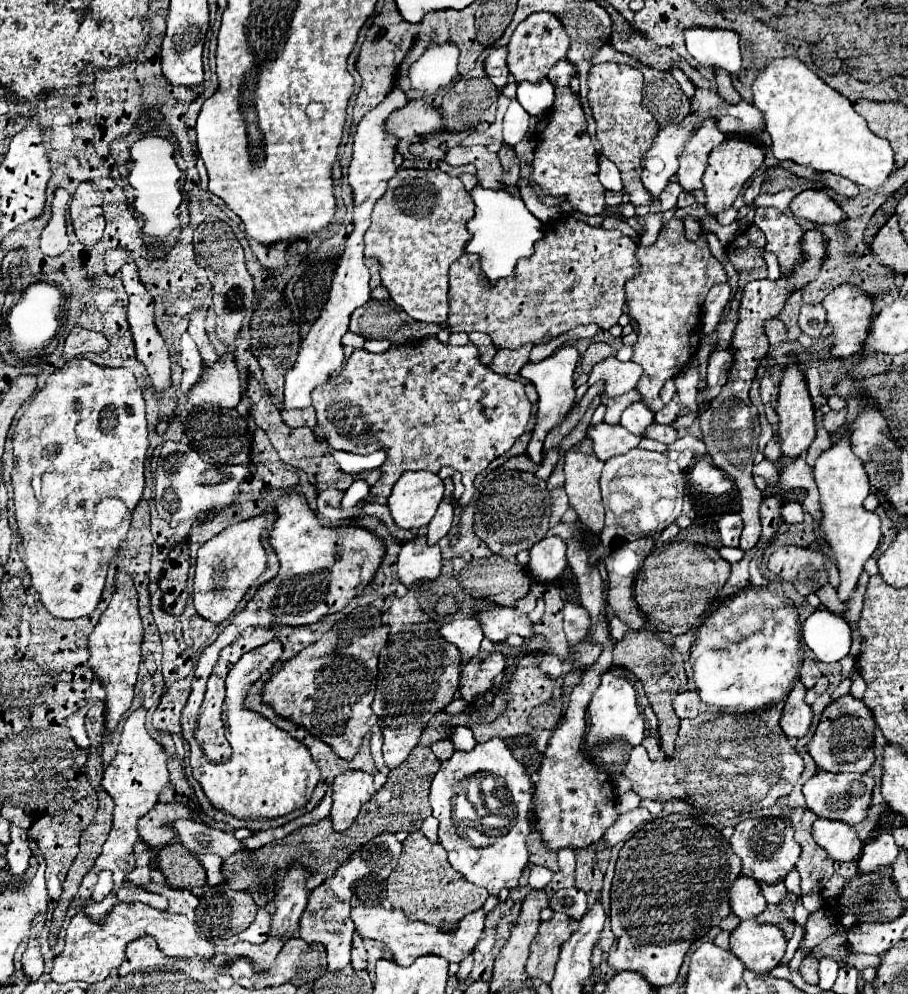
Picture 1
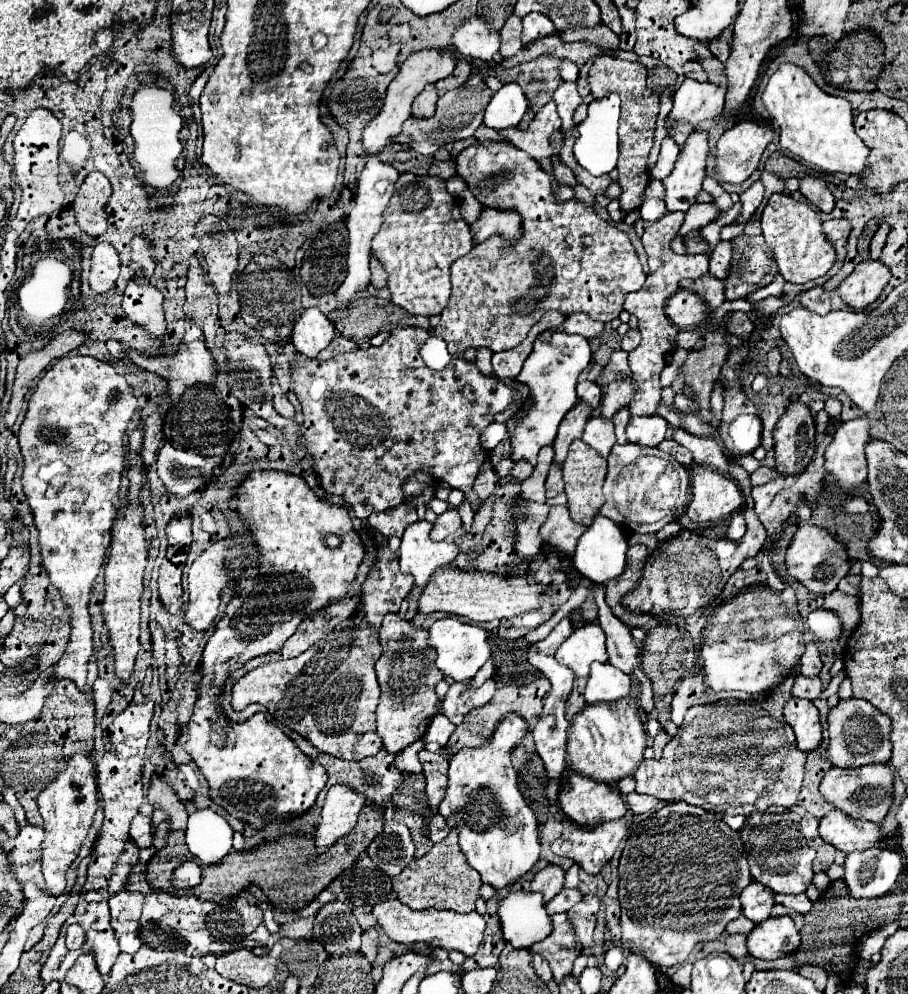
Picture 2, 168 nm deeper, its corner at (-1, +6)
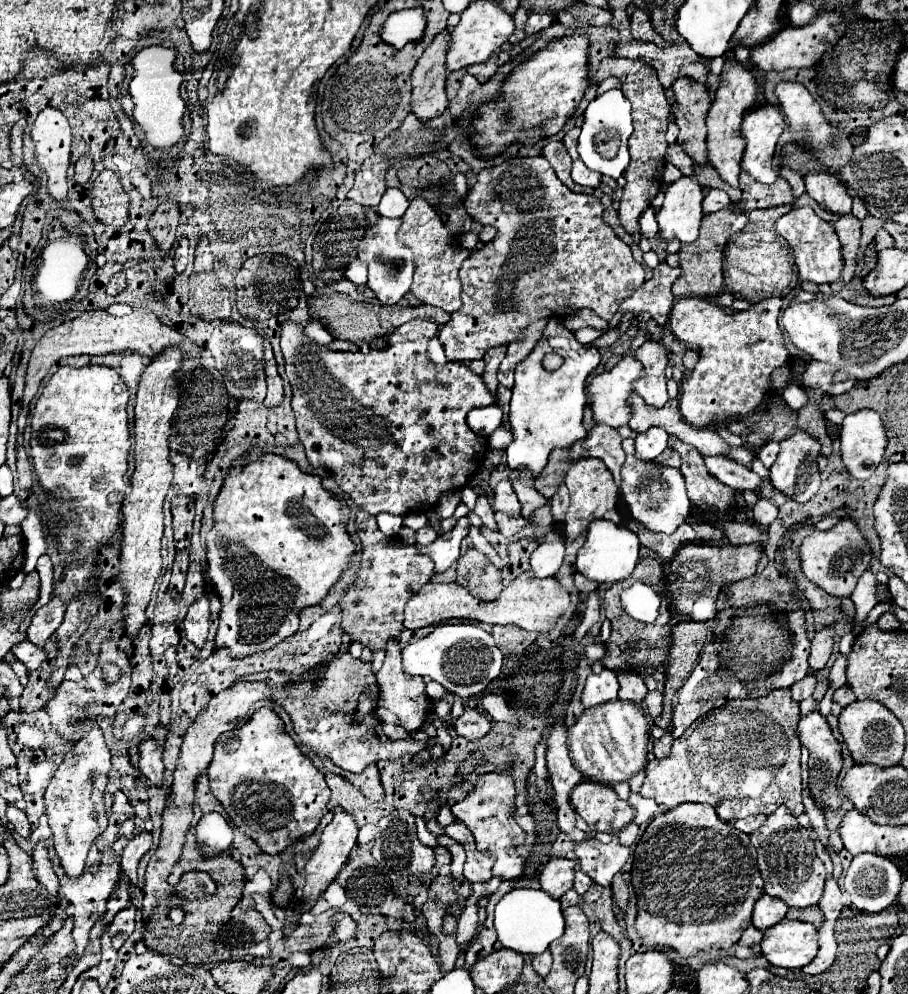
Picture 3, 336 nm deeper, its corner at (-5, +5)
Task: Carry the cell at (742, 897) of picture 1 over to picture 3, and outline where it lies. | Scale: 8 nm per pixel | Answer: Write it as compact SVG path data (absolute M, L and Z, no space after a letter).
M763 894L763 896L759 896L759 900L755 902L755 908L753 908L753 926L759 930L765 930L765 928L777 924L779 920L783 920L787 910L789 910L789 906L783 904L783 900Z

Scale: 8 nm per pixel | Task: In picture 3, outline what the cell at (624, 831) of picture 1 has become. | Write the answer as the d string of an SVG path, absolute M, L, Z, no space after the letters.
M617 836L609 844L603 844L595 838L587 838L575 844L575 856L579 868L599 886L609 886L611 878L623 868L629 858L629 848L623 846Z

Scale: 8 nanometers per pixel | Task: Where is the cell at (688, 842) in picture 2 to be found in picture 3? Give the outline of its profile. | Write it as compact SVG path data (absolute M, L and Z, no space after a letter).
M685 802L679 804L677 808L665 812L665 814L657 814L651 824L645 828L645 832L641 834L637 846L635 846L635 854L633 854L633 868L631 868L631 884L637 896L637 920L635 920L635 932L641 938L641 942L647 948L655 948L655 946L663 946L663 948L671 948L675 950L679 956L687 958L687 956L695 956L697 952L703 950L719 950L719 948L731 948L741 932L751 924L751 912L753 912L753 904L755 900L763 894L763 878L759 874L757 868L757 852L749 840L749 836L741 830L737 830L731 822L723 822L719 820L715 808L707 806L707 804L693 804L693 802Z

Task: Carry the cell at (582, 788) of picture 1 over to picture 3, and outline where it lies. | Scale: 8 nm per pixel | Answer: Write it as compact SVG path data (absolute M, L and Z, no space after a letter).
M589 780L577 784L577 788L571 792L571 804L587 822L589 830L619 832L635 816L635 810L621 800L611 786Z

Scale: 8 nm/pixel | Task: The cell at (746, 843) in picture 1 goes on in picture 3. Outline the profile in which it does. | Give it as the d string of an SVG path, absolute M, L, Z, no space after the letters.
M779 806L771 816L767 816L763 826L749 836L757 850L757 866L765 880L765 892L781 898L787 906L805 908L817 904L827 874L821 858L815 852L813 840L809 838L809 830L799 826L797 818L791 816L785 806Z

